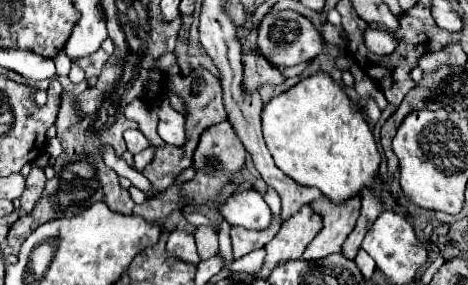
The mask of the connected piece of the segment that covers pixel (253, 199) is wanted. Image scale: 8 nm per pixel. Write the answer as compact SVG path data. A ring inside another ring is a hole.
M243 190L233 194L219 210L231 226L237 224L251 230L265 230L273 220L269 204L257 190Z

